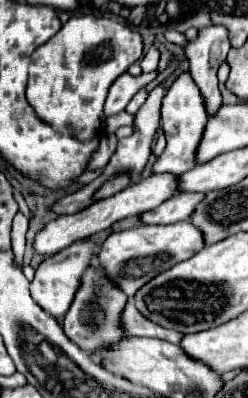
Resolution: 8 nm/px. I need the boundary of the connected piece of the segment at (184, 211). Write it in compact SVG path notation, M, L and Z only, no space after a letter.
M188 192L174 194L158 208L148 210L138 218L142 224L172 224L172 222L188 220L192 214L192 208L196 208L196 202L200 202L200 198L204 198L204 194L188 194Z

